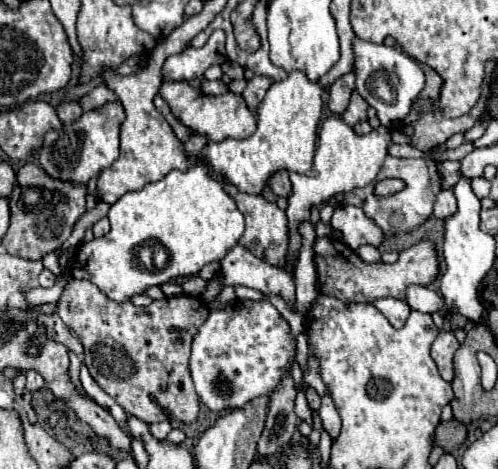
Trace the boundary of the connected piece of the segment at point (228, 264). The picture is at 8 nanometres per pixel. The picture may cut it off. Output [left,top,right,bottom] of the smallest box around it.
[220,246,294,310]

